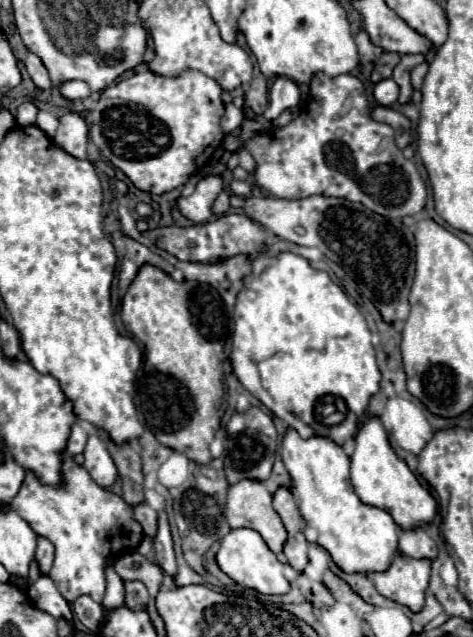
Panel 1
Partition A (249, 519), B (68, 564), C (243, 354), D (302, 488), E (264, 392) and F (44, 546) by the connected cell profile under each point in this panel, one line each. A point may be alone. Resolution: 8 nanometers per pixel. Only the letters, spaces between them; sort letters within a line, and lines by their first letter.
A
B
C E
D
F

